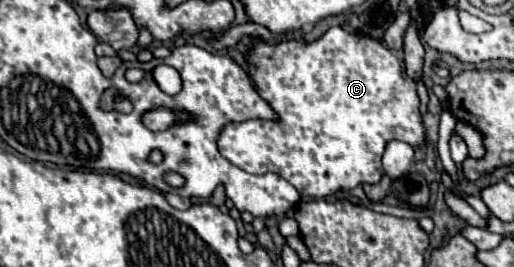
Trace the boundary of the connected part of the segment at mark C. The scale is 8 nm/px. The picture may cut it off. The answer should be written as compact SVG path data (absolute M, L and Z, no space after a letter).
M334 26L312 44L256 42L248 62L254 66L252 72L260 96L278 112L278 120L230 122L218 136L218 150L234 166L250 174L274 172L286 178L300 196L324 198L338 190L352 190L358 184L380 182L380 160L384 146L390 140L402 140L414 148L424 142L416 82L404 76L400 60L386 46L364 34L350 34L340 26Z

